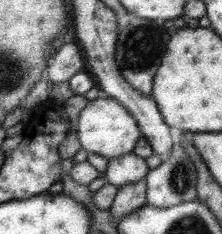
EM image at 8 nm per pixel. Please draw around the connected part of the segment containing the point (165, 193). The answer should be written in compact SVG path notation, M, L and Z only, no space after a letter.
M176 143L167 158L150 171L146 181L146 203L152 207L168 209L197 199L197 166Z

